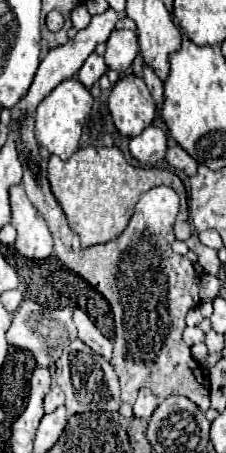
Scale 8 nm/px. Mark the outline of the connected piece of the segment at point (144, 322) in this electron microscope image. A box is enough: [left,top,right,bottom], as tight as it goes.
[16,114,210,410]

